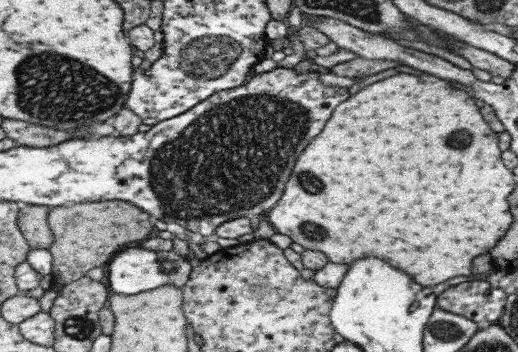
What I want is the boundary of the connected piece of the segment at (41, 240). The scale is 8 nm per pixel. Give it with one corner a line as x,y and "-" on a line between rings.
24,205
18,210
17,226
30,249
47,250
53,238
47,226
49,208
42,205

